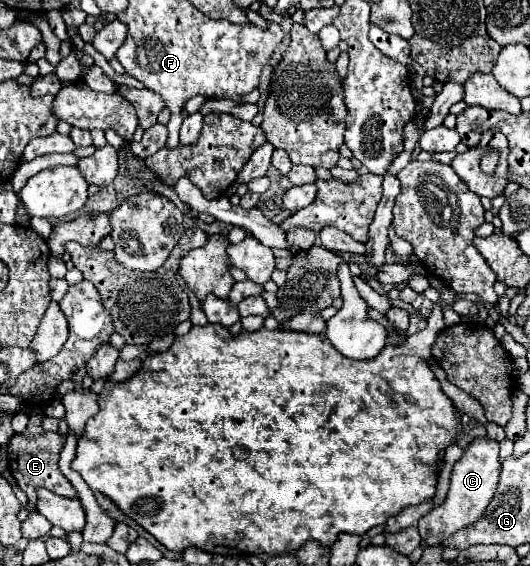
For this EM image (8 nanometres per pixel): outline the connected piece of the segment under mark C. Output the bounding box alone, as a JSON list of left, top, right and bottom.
[418,438,500,540]

